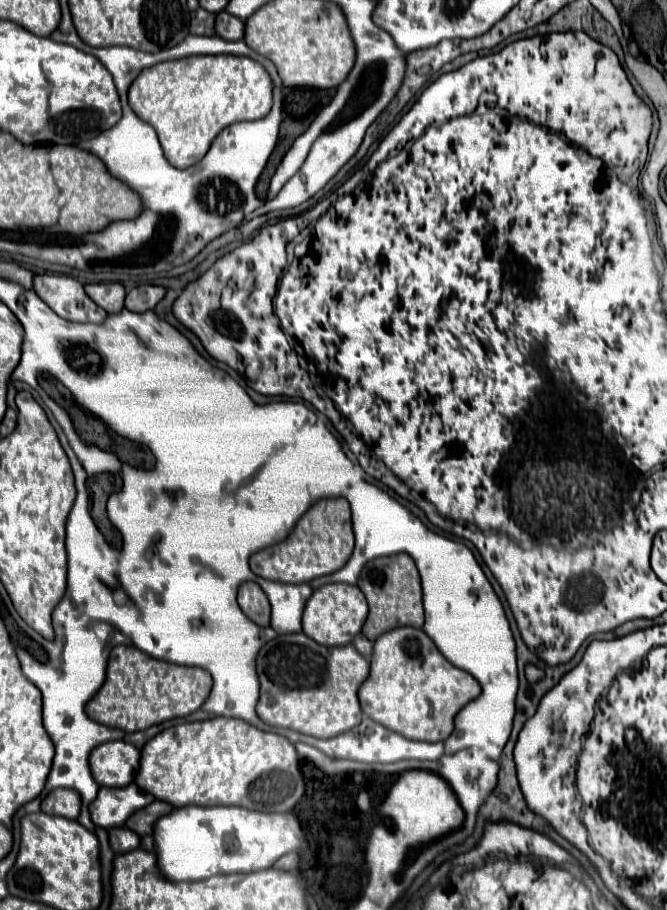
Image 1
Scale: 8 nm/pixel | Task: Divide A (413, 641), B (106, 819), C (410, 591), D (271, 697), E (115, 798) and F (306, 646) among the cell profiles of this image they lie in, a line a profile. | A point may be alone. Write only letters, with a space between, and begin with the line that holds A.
A
B E
C
D F

